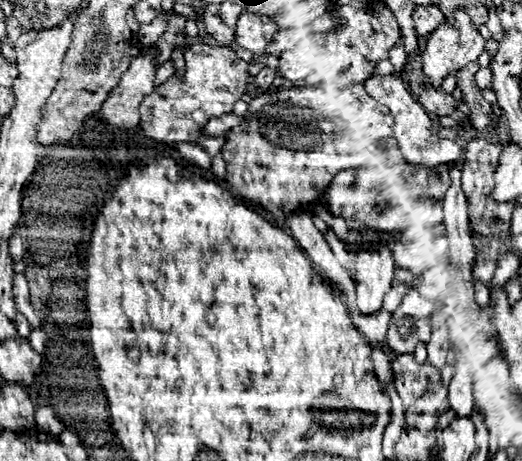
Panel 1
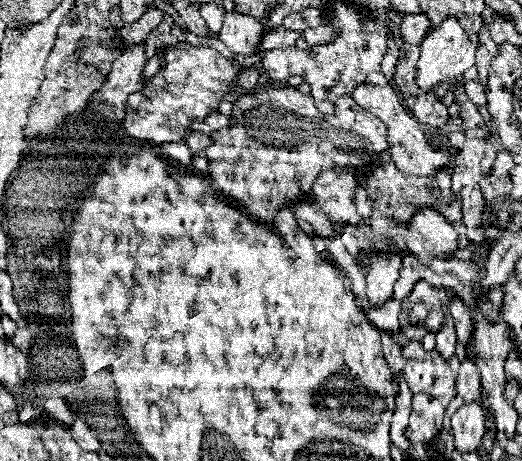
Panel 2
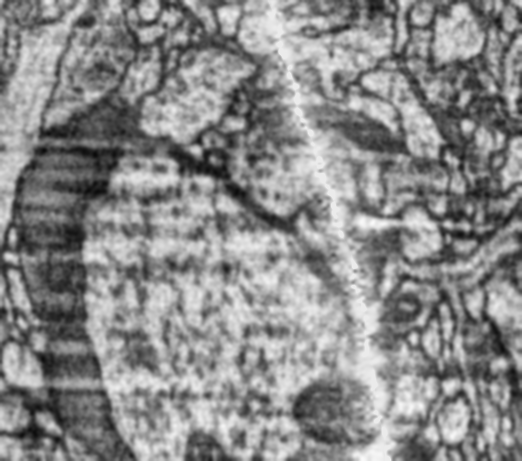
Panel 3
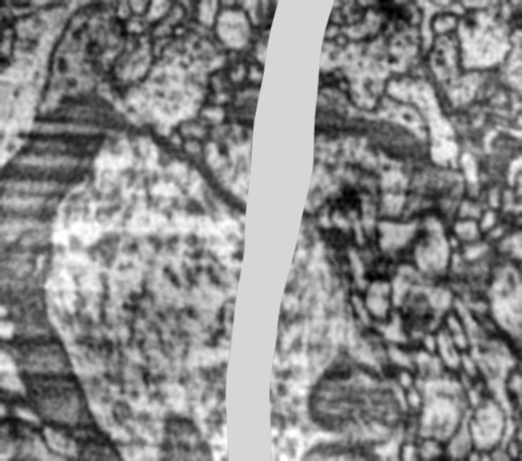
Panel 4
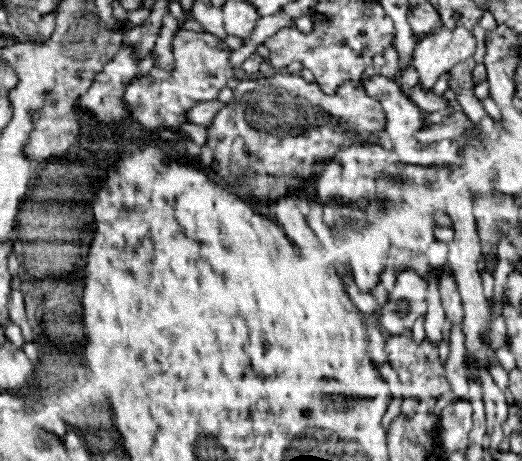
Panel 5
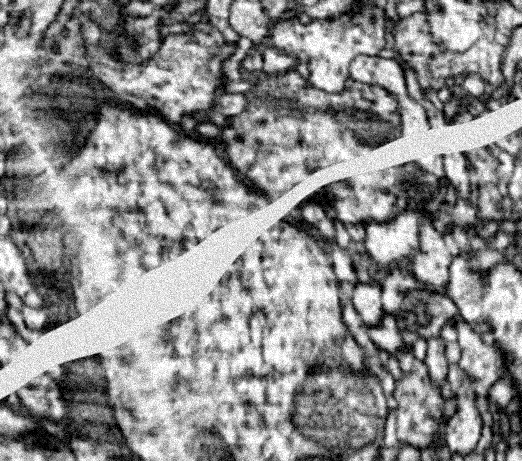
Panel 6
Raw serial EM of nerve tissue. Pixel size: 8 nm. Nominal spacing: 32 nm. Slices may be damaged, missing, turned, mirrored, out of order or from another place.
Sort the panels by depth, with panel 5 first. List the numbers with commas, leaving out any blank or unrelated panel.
5, 1, 2, 3, 4, 6

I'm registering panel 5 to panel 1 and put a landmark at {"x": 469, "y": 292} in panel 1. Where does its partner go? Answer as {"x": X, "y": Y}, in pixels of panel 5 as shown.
{"x": 476, "y": 281}

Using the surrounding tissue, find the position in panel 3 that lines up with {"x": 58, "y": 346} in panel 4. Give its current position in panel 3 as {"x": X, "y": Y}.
{"x": 91, "y": 356}

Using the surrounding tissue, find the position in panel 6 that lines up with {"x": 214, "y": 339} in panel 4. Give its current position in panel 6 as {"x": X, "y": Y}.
{"x": 243, "y": 353}

